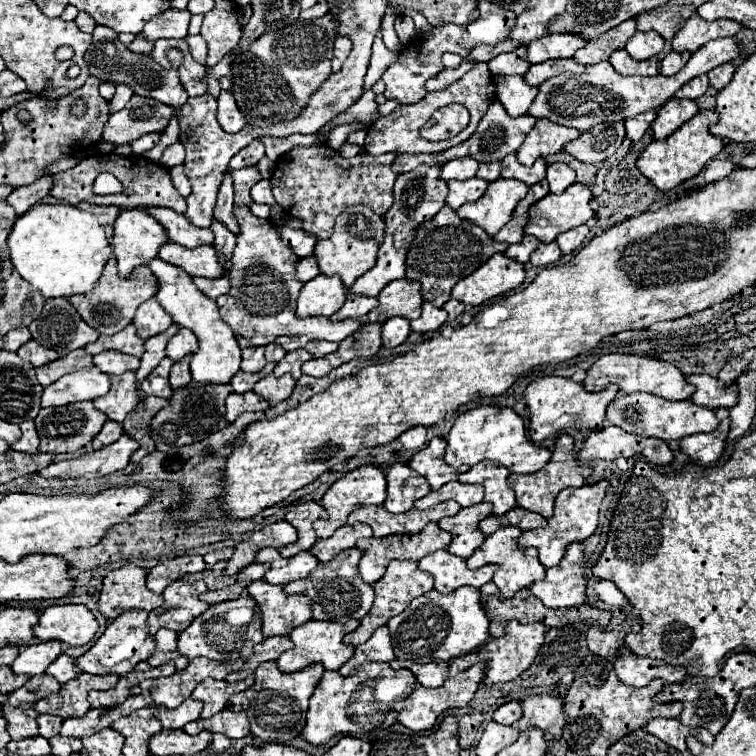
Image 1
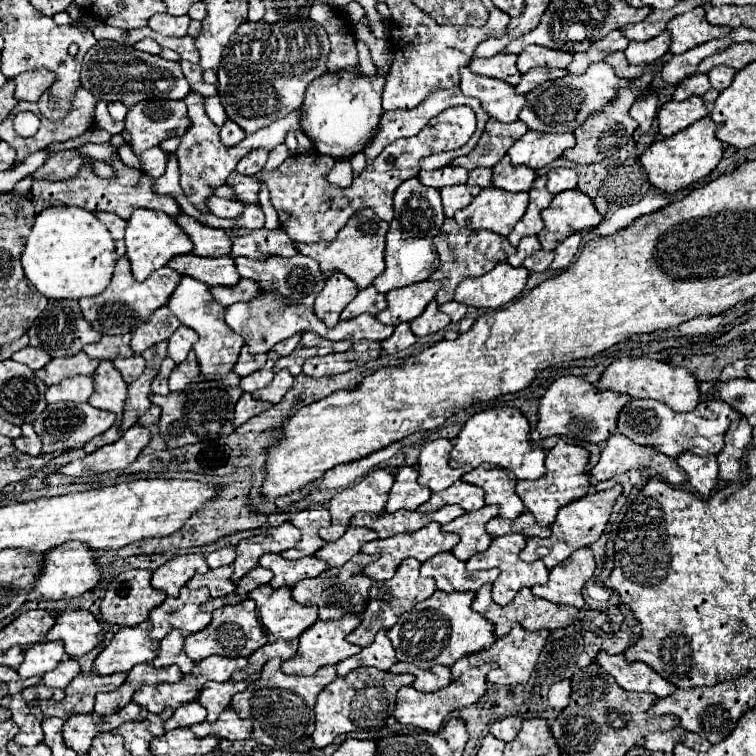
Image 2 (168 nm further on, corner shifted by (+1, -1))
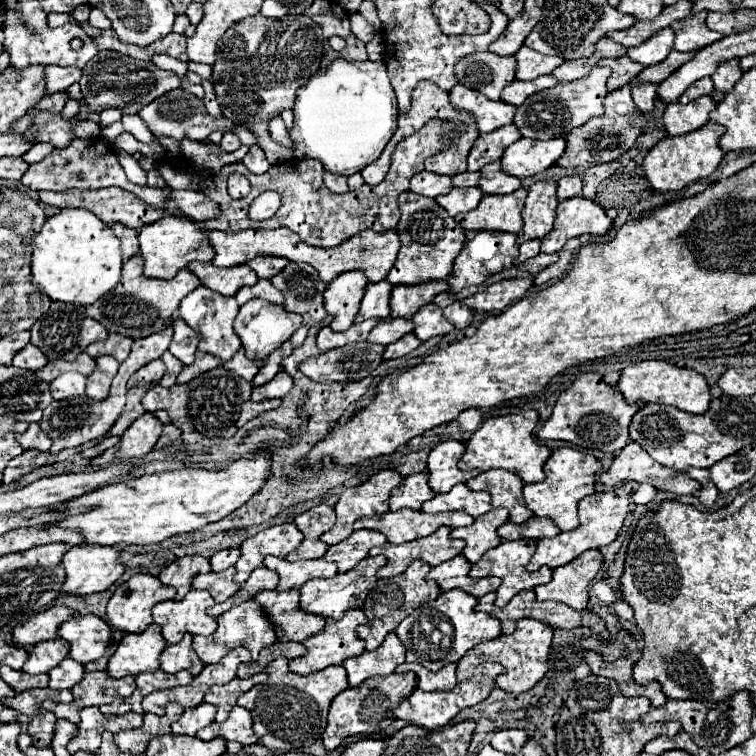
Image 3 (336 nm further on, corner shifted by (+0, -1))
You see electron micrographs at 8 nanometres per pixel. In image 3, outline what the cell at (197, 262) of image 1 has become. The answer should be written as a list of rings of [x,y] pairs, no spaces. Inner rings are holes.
[[[191,262],[187,268],[201,280],[201,284],[205,284],[207,288],[211,288],[223,296],[233,296],[241,286],[249,286],[259,280],[257,274],[253,274],[253,270],[249,270],[249,266],[245,266],[245,264],[217,268],[211,262],[209,264]]]

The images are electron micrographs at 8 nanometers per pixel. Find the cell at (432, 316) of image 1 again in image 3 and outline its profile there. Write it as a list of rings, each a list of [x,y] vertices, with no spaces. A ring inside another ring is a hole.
[[[433,302],[419,308],[419,312],[413,316],[413,324],[415,324],[413,334],[421,342],[425,342],[425,340],[429,340],[433,336],[443,336],[443,334],[447,334],[447,332],[451,332],[455,328],[451,322],[445,320],[443,310]]]

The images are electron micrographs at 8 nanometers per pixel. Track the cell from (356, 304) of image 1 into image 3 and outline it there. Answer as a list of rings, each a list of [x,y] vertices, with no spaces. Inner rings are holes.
[[[385,280],[369,284],[365,290],[365,296],[361,300],[359,312],[355,316],[355,322],[363,322],[367,318],[387,318],[391,312],[391,308],[389,308],[391,290],[393,290],[393,286],[389,286],[389,282],[385,282]]]

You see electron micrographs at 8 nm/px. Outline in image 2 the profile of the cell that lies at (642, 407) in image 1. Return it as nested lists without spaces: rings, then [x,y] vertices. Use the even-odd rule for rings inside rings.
[[[632,398],[630,404],[626,404],[618,416],[618,432],[628,436],[632,442],[640,446],[656,448],[658,452],[676,458],[678,454],[692,452],[698,456],[710,456],[720,454],[724,448],[724,434],[728,432],[732,422],[738,422],[742,418],[740,412],[736,412],[726,402],[700,402],[692,412],[678,414],[672,408],[668,408],[662,402],[646,400],[646,398]]]

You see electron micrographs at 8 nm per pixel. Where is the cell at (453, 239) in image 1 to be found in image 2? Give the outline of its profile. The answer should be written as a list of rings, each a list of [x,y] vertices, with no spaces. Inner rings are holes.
[[[446,218],[446,222],[442,226],[442,234],[444,236],[434,238],[436,248],[438,248],[438,256],[440,256],[440,268],[432,274],[432,280],[442,282],[442,288],[436,294],[438,304],[444,304],[444,302],[452,300],[456,286],[464,278],[478,278],[486,270],[492,270],[496,264],[506,262],[506,258],[510,254],[514,254],[514,246],[508,242],[508,238],[498,236],[490,230],[464,230],[464,228],[458,228],[452,218]]]

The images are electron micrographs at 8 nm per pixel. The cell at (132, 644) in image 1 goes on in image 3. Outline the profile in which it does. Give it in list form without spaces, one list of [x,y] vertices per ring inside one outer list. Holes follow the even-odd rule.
[[[151,624],[141,634],[127,634],[121,638],[115,654],[109,658],[107,674],[111,678],[123,678],[127,674],[153,672],[159,668],[159,654],[167,642],[161,636],[161,626]]]

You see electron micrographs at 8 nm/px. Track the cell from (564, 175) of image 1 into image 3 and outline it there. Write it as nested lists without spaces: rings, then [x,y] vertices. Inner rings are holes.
[[[563,176],[557,182],[557,196],[559,196],[559,200],[573,198],[573,196],[581,194],[581,188],[583,188],[583,182],[579,176]]]

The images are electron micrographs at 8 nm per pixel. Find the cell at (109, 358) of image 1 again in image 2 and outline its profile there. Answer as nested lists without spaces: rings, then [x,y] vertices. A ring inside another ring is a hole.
[[[132,356],[132,358],[118,358],[118,360],[114,360],[114,366],[122,374],[122,378],[130,384],[144,372],[146,362],[144,362],[142,356]]]

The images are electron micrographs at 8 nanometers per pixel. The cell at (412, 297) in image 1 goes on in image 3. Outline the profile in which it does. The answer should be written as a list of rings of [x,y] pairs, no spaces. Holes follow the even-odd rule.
[[[445,280],[427,282],[417,286],[395,286],[391,294],[391,314],[389,318],[413,318],[413,314],[429,304],[439,292],[447,292],[449,284]]]

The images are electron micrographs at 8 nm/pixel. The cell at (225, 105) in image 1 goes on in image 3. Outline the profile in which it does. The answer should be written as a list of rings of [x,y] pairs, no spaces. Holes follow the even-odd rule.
[[[225,132],[219,146],[221,146],[225,152],[235,152],[235,150],[241,146],[241,142],[239,142],[239,138],[237,138],[233,132]]]

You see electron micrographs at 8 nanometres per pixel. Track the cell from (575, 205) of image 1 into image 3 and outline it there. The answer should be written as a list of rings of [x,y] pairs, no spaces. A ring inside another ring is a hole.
[[[573,196],[561,200],[557,206],[555,226],[543,238],[541,252],[559,252],[565,242],[581,234],[607,234],[611,228],[611,218],[605,216],[605,210],[583,196]]]

